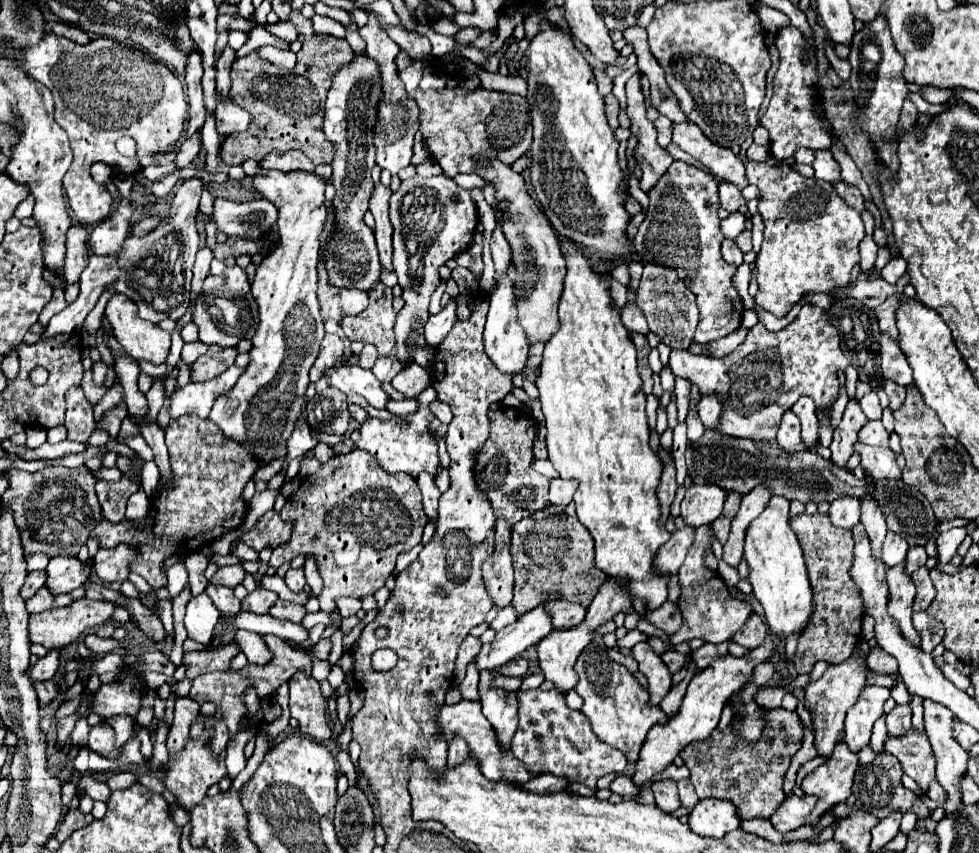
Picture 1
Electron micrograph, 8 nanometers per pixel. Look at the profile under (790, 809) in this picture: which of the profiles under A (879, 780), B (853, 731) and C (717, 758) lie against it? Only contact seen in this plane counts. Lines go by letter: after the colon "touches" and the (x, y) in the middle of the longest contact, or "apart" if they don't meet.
A: apart
B: apart
C: touches (777, 807)

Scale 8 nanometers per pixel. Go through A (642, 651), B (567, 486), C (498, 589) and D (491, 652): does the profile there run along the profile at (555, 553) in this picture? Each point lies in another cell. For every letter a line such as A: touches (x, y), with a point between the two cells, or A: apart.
A: apart
B: touches (559, 506)
C: touches (512, 565)
D: touches (533, 608)

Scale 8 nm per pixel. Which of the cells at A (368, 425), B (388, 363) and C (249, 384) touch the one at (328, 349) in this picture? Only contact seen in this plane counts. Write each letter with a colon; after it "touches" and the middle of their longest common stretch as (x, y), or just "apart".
A: apart
B: apart
C: touches (315, 358)

